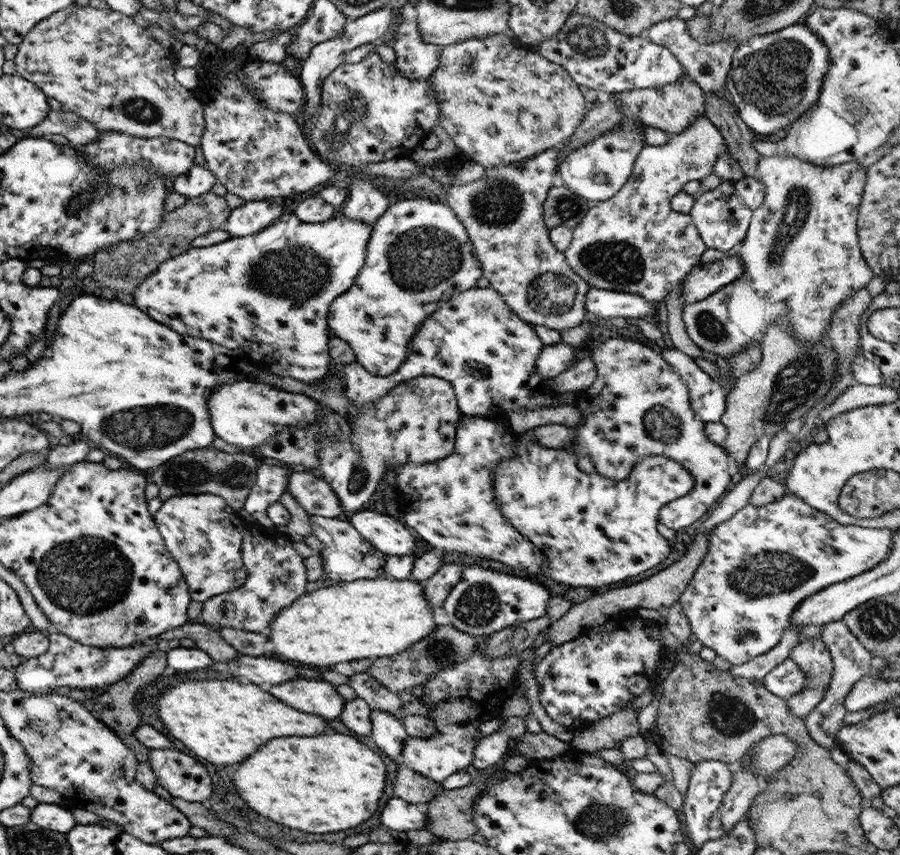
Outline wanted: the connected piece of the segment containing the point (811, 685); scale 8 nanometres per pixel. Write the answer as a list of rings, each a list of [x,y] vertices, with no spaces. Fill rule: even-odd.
[[[820,639],[797,643],[790,650],[788,658],[801,668],[805,679],[804,689],[786,700],[786,708],[794,717],[803,720],[823,698],[832,676],[832,663]]]

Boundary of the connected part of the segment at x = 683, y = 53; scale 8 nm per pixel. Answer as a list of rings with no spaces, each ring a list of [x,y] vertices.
[[[676,16],[652,24],[641,35],[669,50],[679,61],[684,72],[699,85],[703,94],[708,95],[712,92],[718,92],[724,97],[727,95],[724,90],[724,82],[732,61],[733,51],[736,46],[739,46],[740,40],[721,39],[714,43],[699,44],[687,32],[685,21],[677,19]]]

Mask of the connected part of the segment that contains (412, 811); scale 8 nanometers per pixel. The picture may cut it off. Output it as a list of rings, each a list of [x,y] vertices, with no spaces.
[[[392,796],[381,808],[379,820],[389,830],[407,832],[424,829],[427,817],[420,804],[408,803]]]

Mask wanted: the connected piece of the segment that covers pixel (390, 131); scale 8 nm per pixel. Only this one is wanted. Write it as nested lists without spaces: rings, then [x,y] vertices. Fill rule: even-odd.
[[[374,50],[357,64],[342,62],[337,68],[334,68],[334,71],[322,82],[320,97],[322,98],[321,109],[316,114],[311,112],[309,117],[302,115],[302,120],[297,116],[297,120],[299,121],[301,134],[303,134],[303,138],[307,141],[309,148],[323,162],[331,164],[365,165],[370,162],[389,160],[396,155],[409,156],[409,153],[414,151],[415,148],[420,147],[423,140],[429,136],[431,128],[439,124],[438,102],[434,99],[435,95],[429,79],[405,78],[401,73],[396,71],[393,63],[383,62]],[[353,99],[361,99],[365,103],[366,117],[361,117],[361,119],[353,121],[349,128],[349,134],[345,134],[345,138],[341,140],[341,144],[337,146],[337,150],[329,150],[329,146],[323,140],[323,135],[329,133],[329,129],[331,129],[339,111],[345,110],[349,106],[349,102]]]

